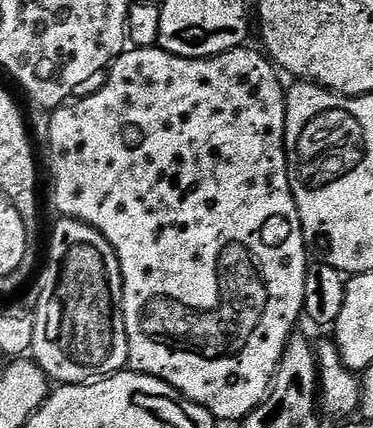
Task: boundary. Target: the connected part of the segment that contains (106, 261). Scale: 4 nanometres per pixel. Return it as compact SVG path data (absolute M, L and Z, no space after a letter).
M61 218L58 226L53 230L53 239L48 239L49 263L40 271L41 291L37 294L37 310L35 309L35 340L31 351L32 361L41 367L41 371L48 374L50 379L57 384L84 384L99 378L108 378L109 375L124 371L129 365L129 341L125 331L125 317L123 316L123 280L121 279L121 265L117 253L108 240L99 233L94 226L81 222L77 218Z

